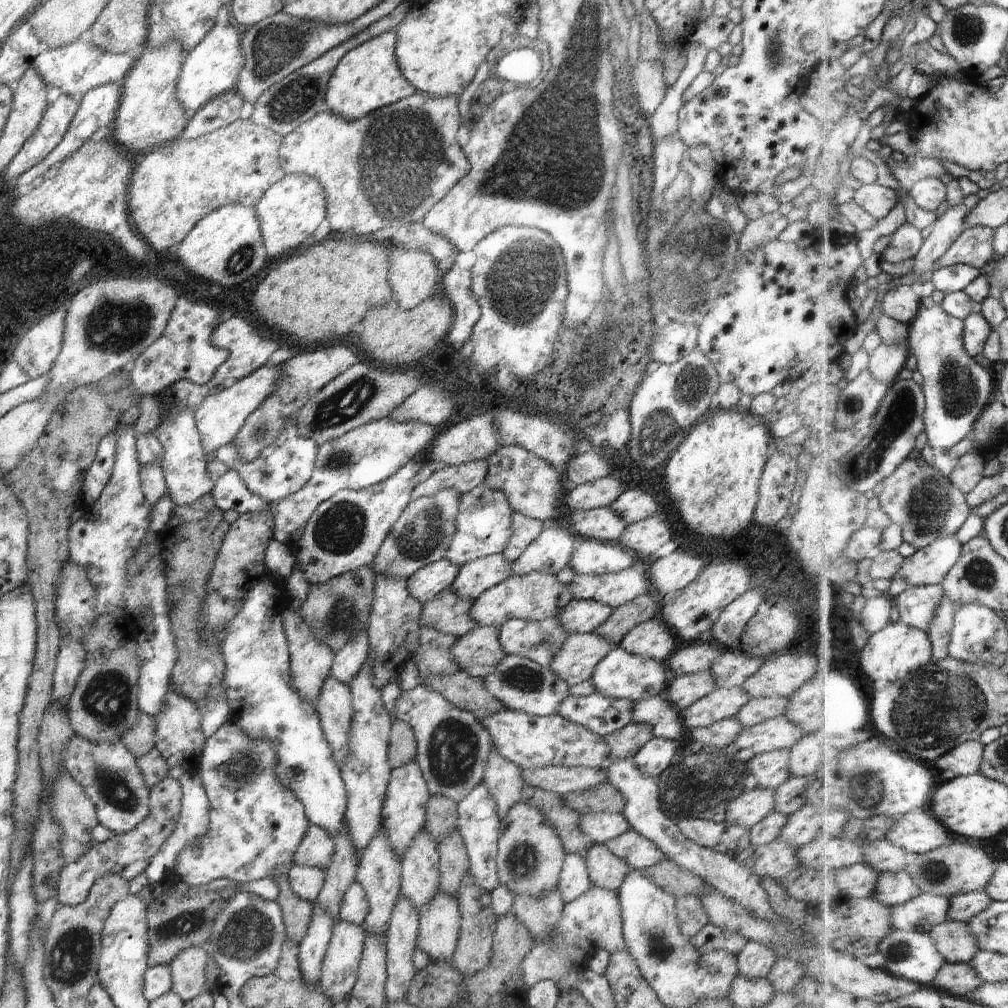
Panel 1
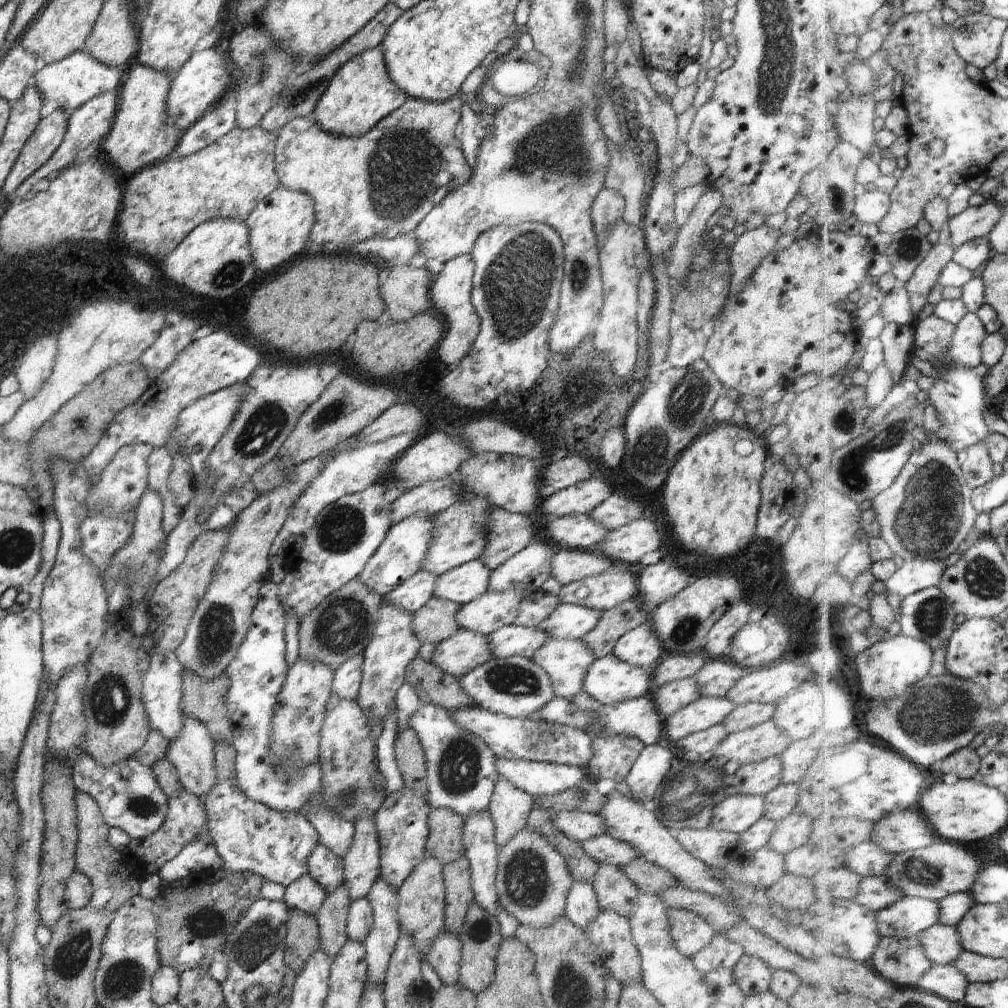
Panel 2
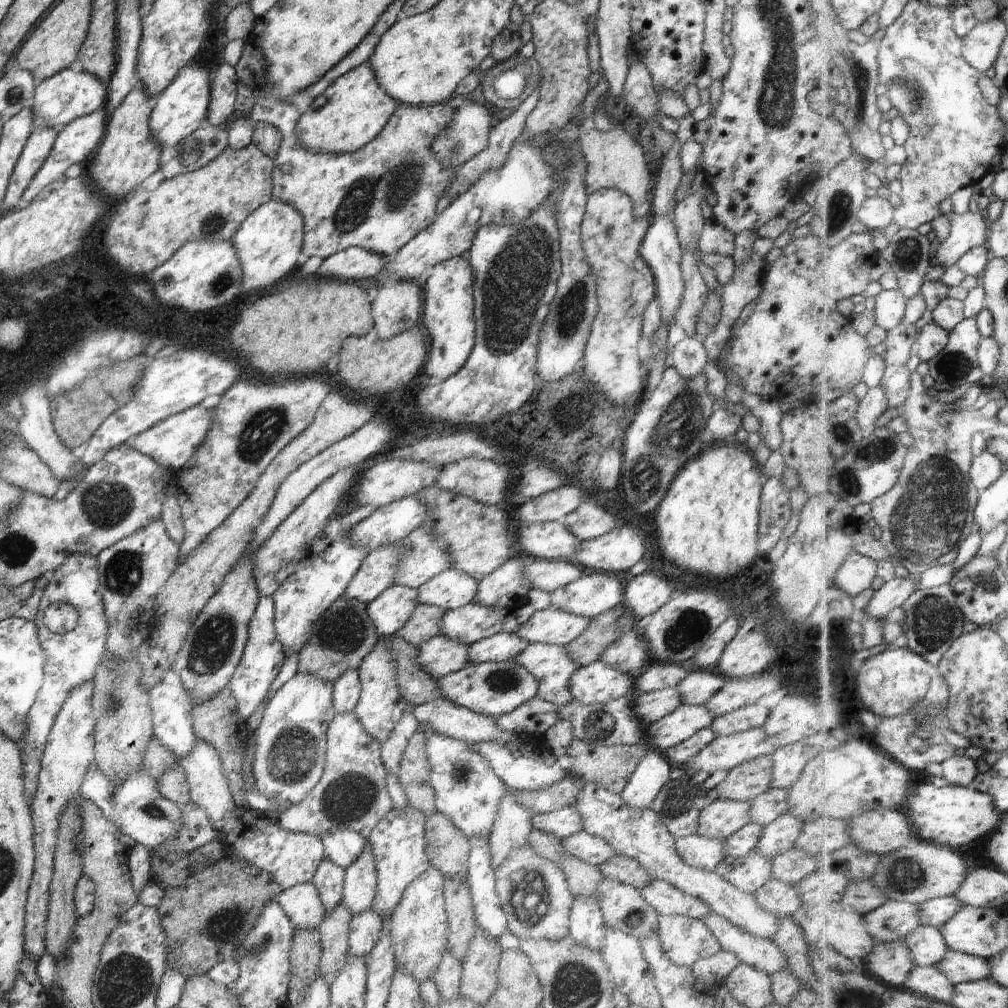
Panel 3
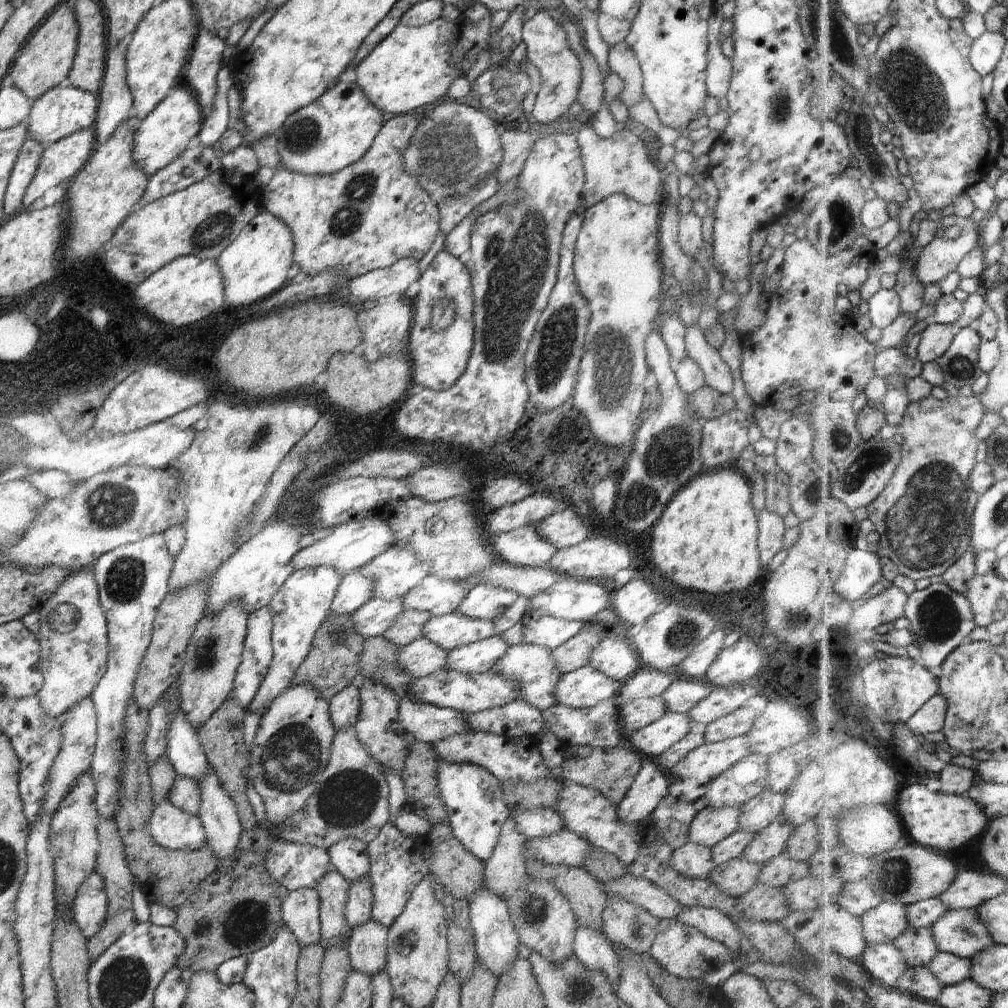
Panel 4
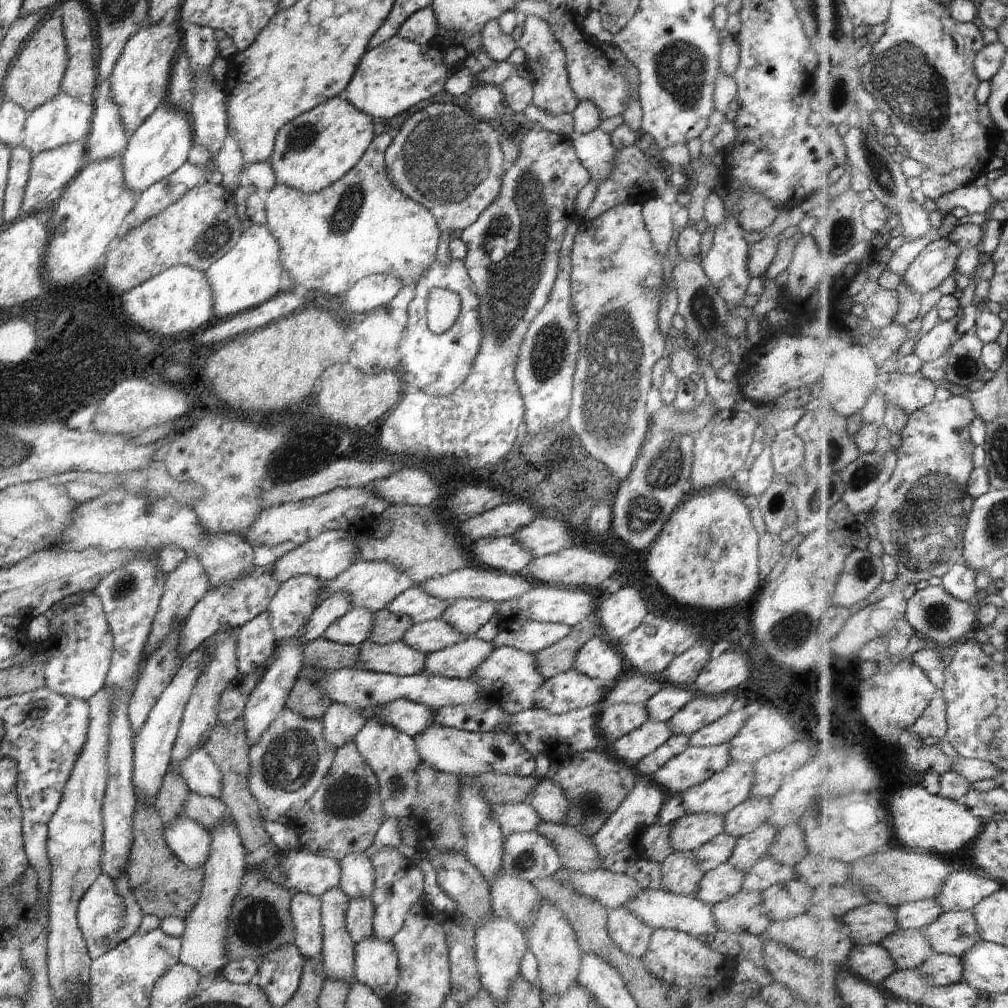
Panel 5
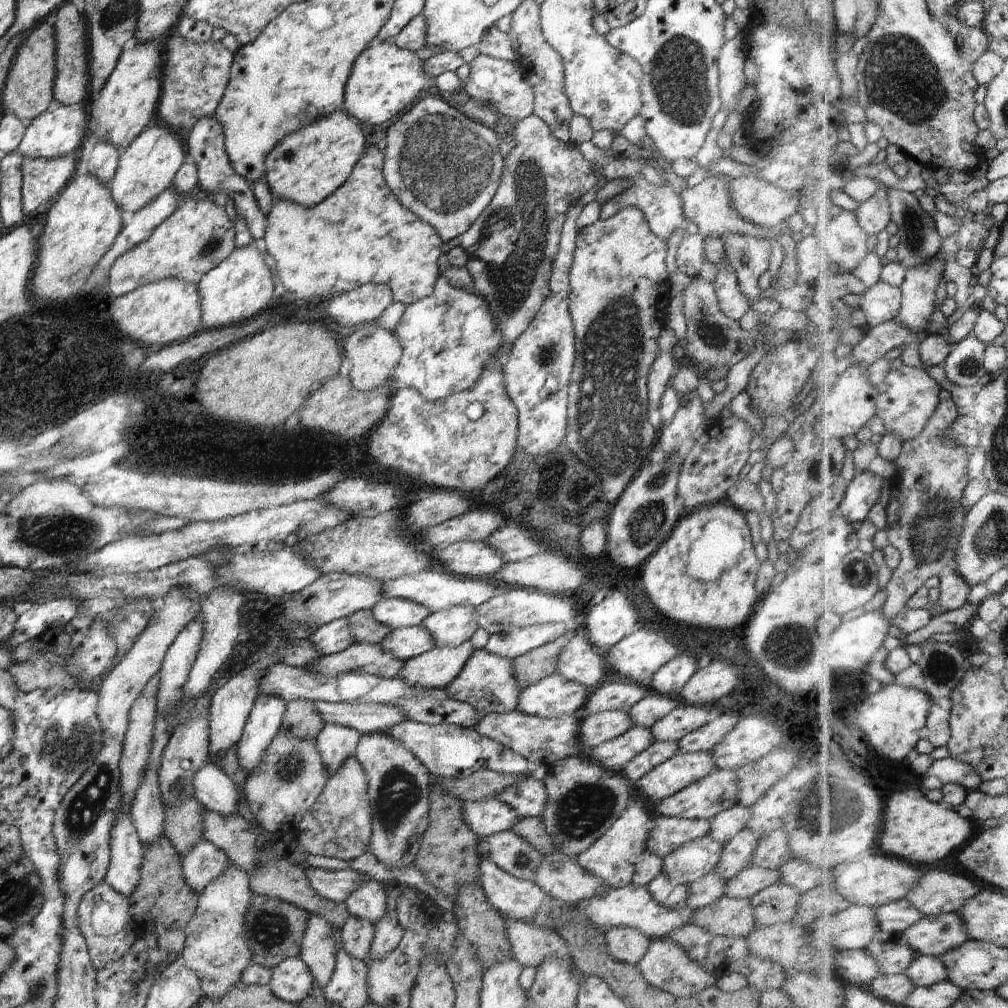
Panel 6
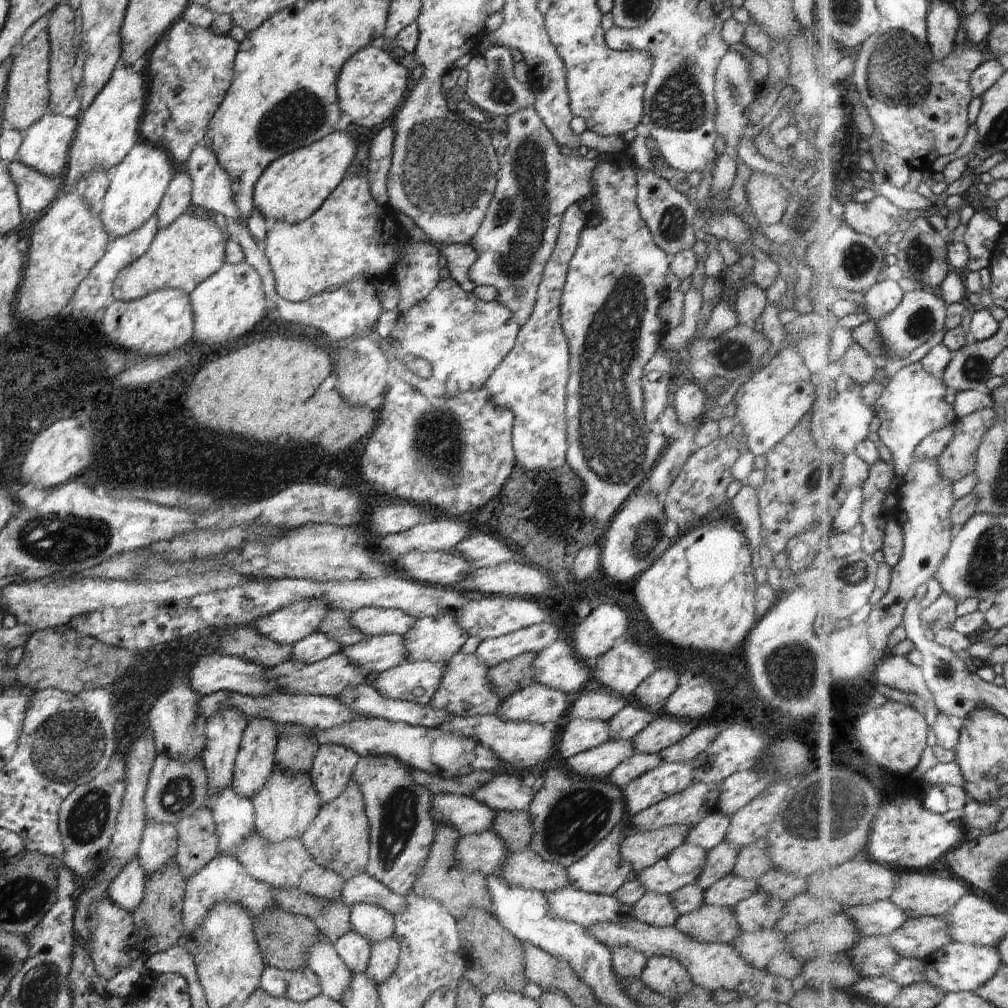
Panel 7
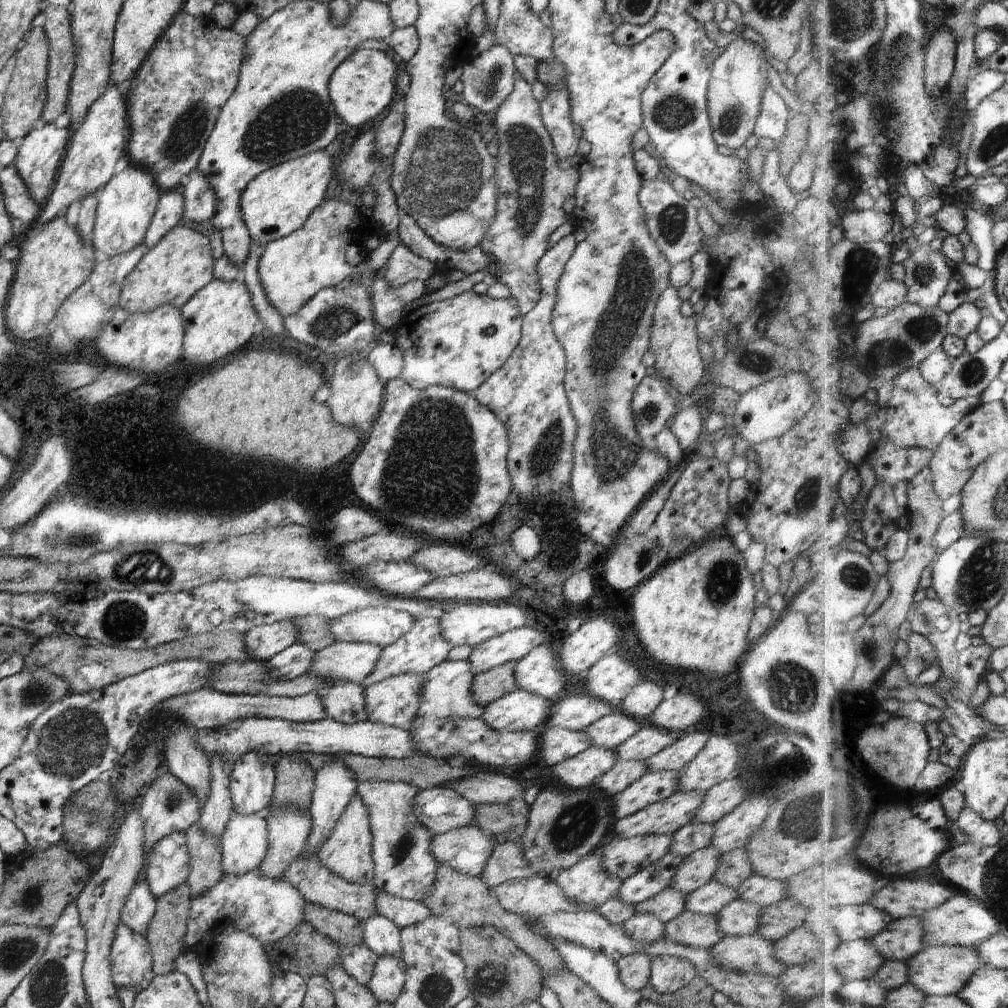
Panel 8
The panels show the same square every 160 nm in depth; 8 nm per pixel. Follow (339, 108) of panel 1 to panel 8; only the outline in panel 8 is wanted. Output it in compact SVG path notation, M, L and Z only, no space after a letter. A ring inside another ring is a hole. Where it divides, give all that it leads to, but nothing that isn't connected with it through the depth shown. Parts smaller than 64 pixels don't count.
M316 151L276 165L255 176L245 186L239 200L239 211L252 241L265 247L269 242L302 228L313 210L325 200L327 186L332 180L332 158L326 153Z

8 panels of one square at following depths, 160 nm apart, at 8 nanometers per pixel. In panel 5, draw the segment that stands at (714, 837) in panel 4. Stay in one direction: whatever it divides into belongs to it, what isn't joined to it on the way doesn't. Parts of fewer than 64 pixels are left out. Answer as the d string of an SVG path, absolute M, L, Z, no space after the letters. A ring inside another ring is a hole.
M684 814L672 820L669 834L674 852L696 850L723 832L724 816L715 814Z

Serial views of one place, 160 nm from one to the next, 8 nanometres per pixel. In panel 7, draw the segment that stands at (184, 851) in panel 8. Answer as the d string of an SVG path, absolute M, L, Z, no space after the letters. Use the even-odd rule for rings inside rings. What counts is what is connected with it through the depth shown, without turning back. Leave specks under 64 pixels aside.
M146 822L137 852L140 866L147 875L152 875L175 858L177 848L177 830L174 825Z

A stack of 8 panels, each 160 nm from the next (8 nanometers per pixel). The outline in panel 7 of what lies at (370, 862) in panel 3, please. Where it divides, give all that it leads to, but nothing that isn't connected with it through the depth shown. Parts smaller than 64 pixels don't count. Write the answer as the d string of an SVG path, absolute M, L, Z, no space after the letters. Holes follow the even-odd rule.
M352 930L337 939L333 943L333 947L352 973L366 972L366 967L370 960L372 943L365 936Z

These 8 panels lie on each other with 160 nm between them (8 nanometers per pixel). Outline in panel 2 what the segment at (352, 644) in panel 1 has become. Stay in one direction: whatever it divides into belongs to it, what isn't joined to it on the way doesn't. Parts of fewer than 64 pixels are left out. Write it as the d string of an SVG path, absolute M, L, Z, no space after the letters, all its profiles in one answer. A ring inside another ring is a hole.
M363 655L352 657L343 662L333 678L333 692L338 699L356 701L362 680Z

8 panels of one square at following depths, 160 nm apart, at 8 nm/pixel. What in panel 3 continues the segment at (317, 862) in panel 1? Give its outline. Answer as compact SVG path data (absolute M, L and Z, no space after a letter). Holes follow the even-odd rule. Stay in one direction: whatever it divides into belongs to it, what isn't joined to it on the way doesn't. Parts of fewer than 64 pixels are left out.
M327 857L322 858L322 862L318 864L318 868L312 876L311 884L314 884L318 890L320 900L327 912L334 910L342 901L344 880L345 869L334 864Z

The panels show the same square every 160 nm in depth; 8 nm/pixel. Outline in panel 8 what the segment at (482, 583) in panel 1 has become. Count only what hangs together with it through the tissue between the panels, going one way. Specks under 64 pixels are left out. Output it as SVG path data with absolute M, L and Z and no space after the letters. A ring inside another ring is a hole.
M376 605L363 609L354 609L335 619L329 619L329 629L336 642L340 643L370 643L378 645L380 648L394 644L402 638L413 627L413 618L406 611L391 609Z

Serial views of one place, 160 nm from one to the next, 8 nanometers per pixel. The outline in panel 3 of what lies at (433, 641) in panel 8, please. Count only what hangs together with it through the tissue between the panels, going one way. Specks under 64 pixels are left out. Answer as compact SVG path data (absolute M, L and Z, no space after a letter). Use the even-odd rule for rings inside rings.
M520 554L480 579L473 603L492 608L511 608L512 601L524 598L531 590L529 583L521 577L527 560Z

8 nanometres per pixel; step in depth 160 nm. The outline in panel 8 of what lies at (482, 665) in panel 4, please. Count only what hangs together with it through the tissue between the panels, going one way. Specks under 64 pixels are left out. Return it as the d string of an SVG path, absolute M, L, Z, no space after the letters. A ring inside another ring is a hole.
M408 673L390 677L364 689L367 720L373 723L409 730L410 722L417 716L425 674Z

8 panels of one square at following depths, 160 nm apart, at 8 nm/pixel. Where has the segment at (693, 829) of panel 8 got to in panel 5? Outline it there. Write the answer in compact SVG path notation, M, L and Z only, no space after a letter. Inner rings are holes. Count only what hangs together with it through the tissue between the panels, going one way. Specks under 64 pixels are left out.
M749 796L724 815L723 833L739 839L766 823L770 813L769 798Z

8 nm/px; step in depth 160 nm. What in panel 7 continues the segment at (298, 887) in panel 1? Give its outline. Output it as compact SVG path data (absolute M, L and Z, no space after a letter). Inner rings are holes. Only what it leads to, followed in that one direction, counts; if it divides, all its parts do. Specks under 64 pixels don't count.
M328 939L314 943L309 948L307 962L319 978L321 993L335 1001L342 1001L350 986L351 970L343 963Z

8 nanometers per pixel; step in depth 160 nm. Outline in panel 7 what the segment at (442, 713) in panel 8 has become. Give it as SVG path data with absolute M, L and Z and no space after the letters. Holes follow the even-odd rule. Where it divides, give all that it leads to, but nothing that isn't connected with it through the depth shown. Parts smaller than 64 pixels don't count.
M458 652L445 663L445 673L442 675L442 680L438 685L437 691L430 699L430 706L440 711L446 711L450 715L462 715L463 717L473 717L476 715L494 715L499 704L502 702L491 689L489 683L488 671L486 665L480 662L478 655L471 654L465 655L462 652Z

